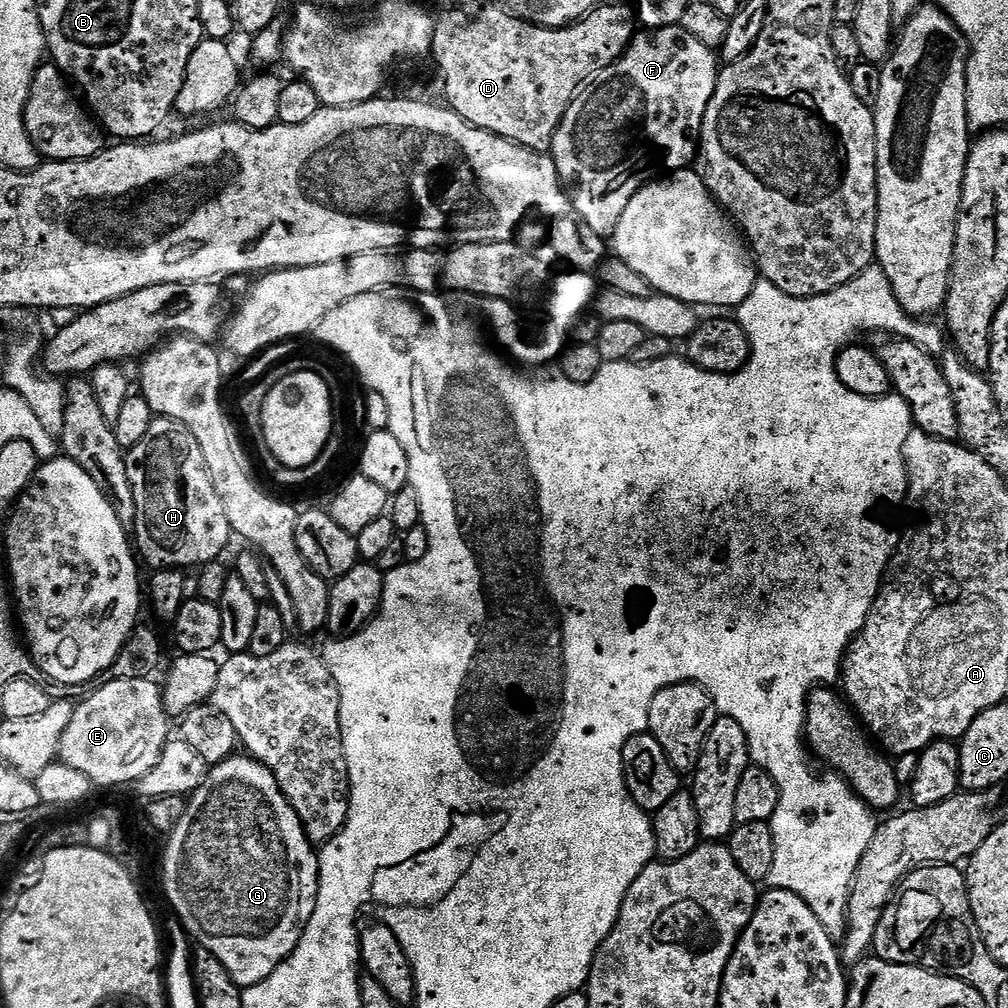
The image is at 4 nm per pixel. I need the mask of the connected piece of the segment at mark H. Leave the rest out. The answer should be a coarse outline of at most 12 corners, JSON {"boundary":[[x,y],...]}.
{"boundary":[[153,419],[124,461],[134,548],[156,570],[234,533],[186,425]]}

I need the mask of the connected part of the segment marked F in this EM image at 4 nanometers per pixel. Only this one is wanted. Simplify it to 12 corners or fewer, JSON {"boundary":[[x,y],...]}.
{"boundary":[[637,31],[581,88],[552,161],[580,222],[697,159],[718,56]]}

